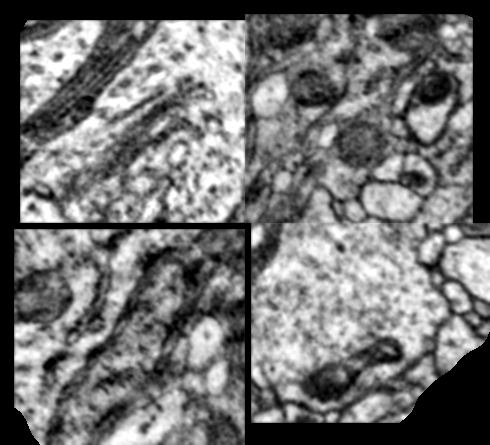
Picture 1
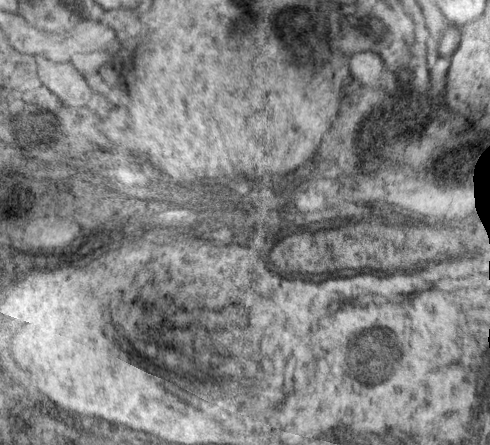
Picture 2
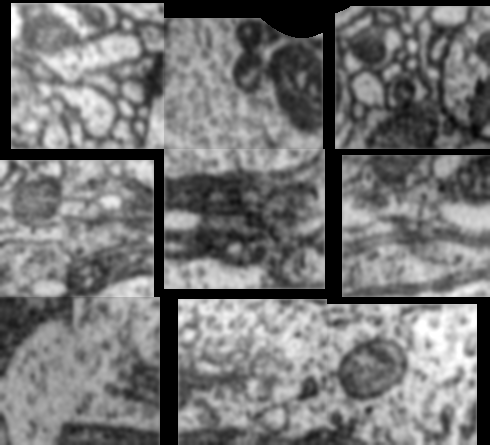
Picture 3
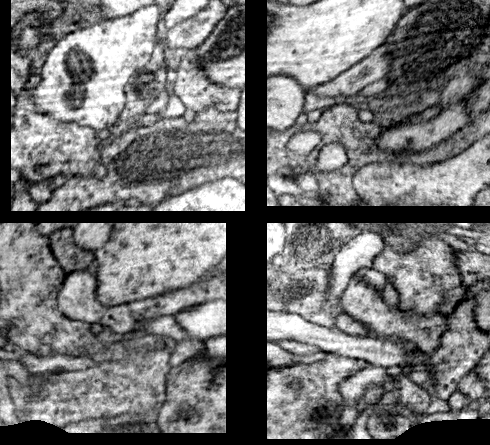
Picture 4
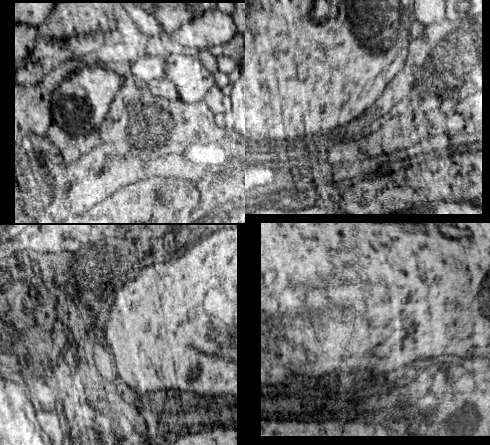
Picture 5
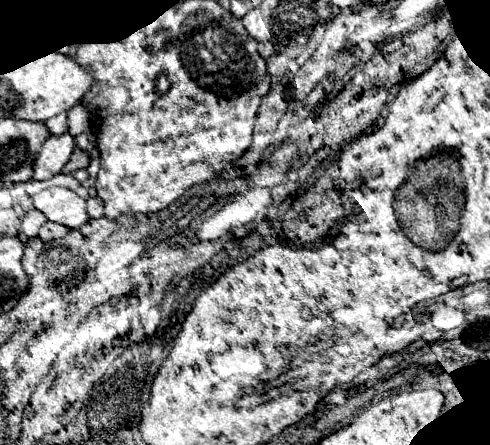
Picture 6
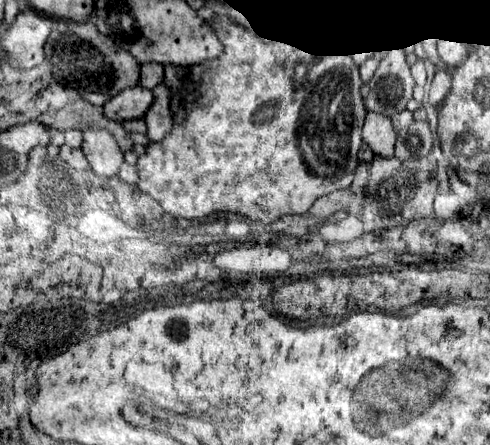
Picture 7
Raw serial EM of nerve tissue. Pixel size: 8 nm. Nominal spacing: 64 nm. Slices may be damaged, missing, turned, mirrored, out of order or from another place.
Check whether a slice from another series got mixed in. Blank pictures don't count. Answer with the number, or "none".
4

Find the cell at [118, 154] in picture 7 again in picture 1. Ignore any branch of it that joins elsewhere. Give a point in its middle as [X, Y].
[392, 201]

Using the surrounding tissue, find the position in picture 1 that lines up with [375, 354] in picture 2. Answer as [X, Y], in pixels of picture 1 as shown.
[38, 302]

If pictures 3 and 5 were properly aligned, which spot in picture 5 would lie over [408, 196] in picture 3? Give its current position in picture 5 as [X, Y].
[458, 104]

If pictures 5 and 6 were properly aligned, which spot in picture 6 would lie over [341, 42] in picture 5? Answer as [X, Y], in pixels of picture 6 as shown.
[192, 94]

